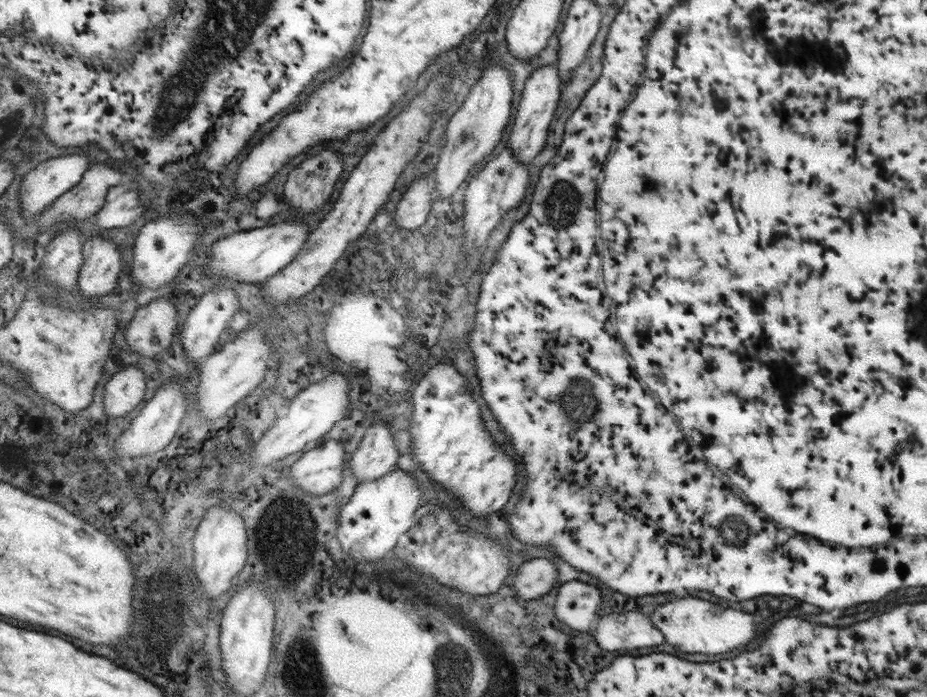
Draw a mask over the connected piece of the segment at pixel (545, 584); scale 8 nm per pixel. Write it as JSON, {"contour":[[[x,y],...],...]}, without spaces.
{"contour":[[[550,556],[548,560],[536,558],[530,562],[524,562],[514,576],[516,595],[522,600],[534,600],[552,589],[552,585],[556,584],[557,576],[557,566]]]}

